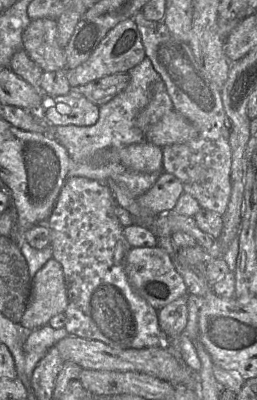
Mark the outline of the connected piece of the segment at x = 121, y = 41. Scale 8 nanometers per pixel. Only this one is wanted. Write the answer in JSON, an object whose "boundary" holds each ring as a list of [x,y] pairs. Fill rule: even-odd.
{"boundary":[[[133,18],[125,19],[113,27],[99,43],[92,55],[74,69],[66,69],[66,76],[71,88],[115,73],[126,73],[140,64],[146,57],[141,33]]]}

